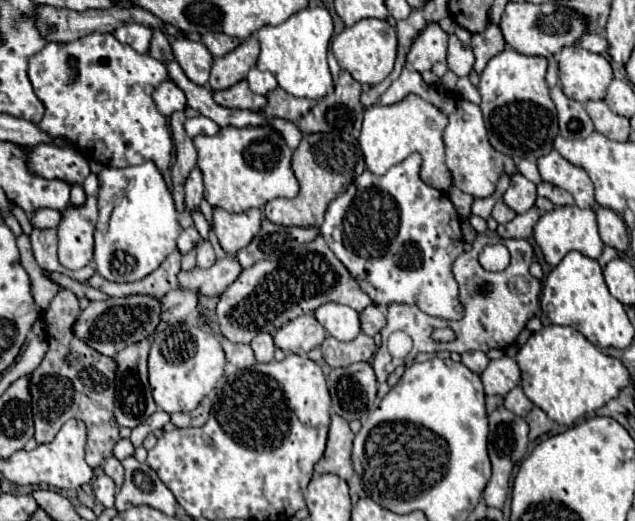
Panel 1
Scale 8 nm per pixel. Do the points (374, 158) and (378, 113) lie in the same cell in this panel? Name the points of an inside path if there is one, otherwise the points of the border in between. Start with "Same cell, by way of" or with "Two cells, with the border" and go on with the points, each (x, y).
Same cell, by way of (370, 146)

